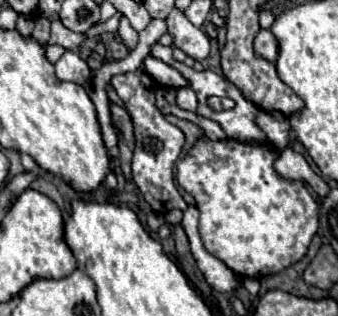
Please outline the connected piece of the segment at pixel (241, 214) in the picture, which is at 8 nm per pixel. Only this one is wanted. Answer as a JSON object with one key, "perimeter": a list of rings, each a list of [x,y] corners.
{"perimeter":[[[201,139],[187,153],[187,157],[177,163],[177,181],[195,197],[201,213],[199,233],[205,249],[221,259],[239,277],[261,279],[297,263],[307,253],[307,247],[319,229],[315,199],[309,195],[305,183],[291,183],[275,173],[275,157],[277,153],[269,145],[241,145],[237,141]]]}

